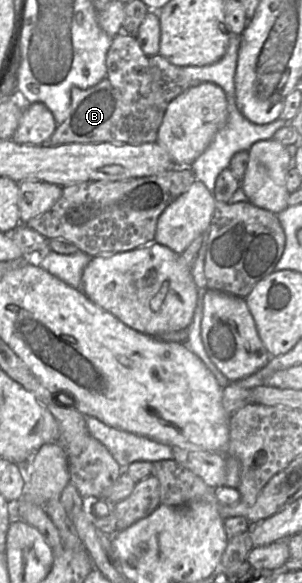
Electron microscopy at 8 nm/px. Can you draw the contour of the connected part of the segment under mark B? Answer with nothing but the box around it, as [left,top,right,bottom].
[43,54,201,145]

